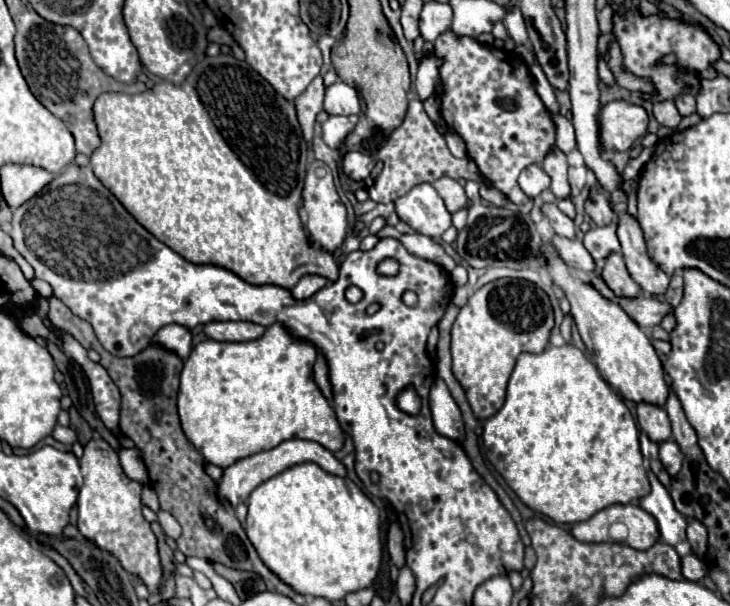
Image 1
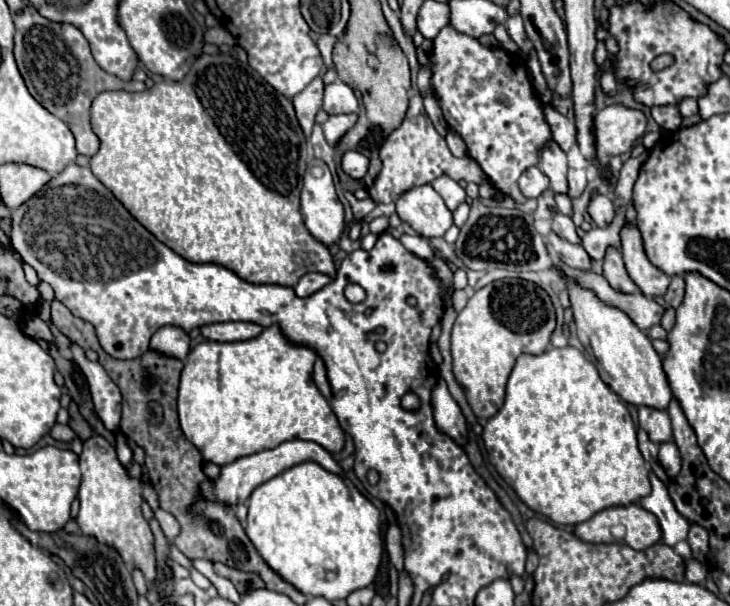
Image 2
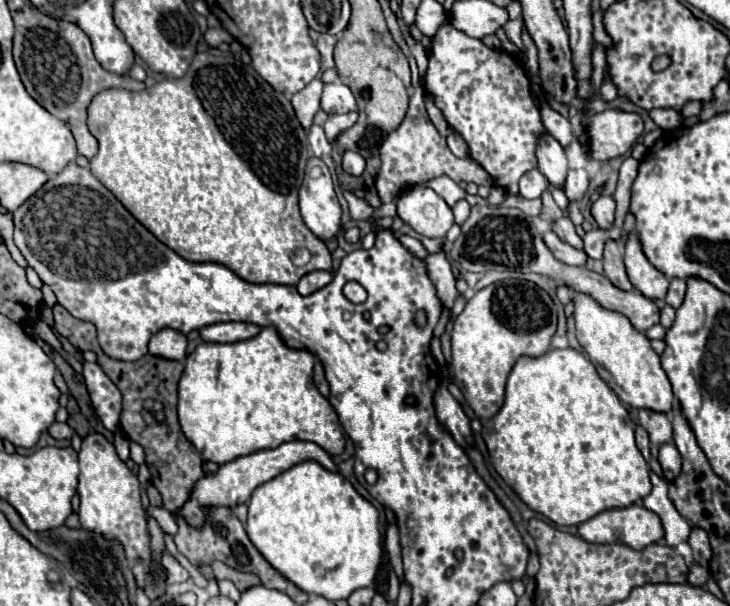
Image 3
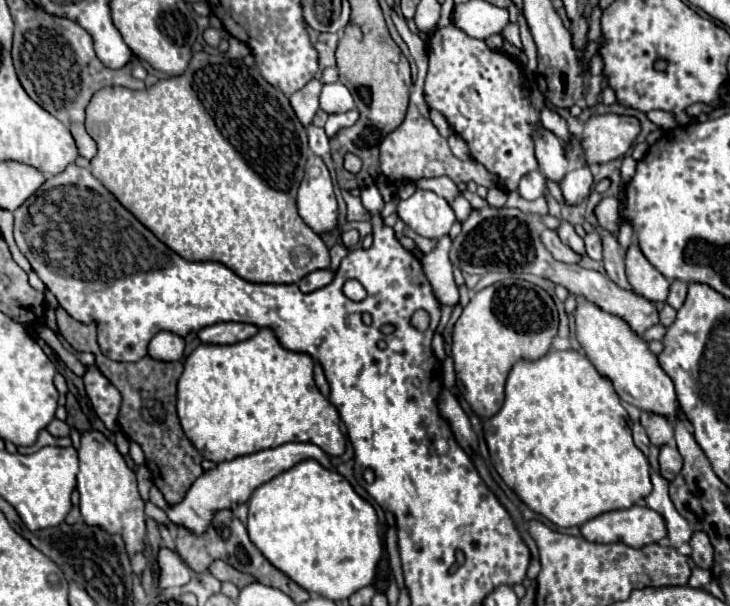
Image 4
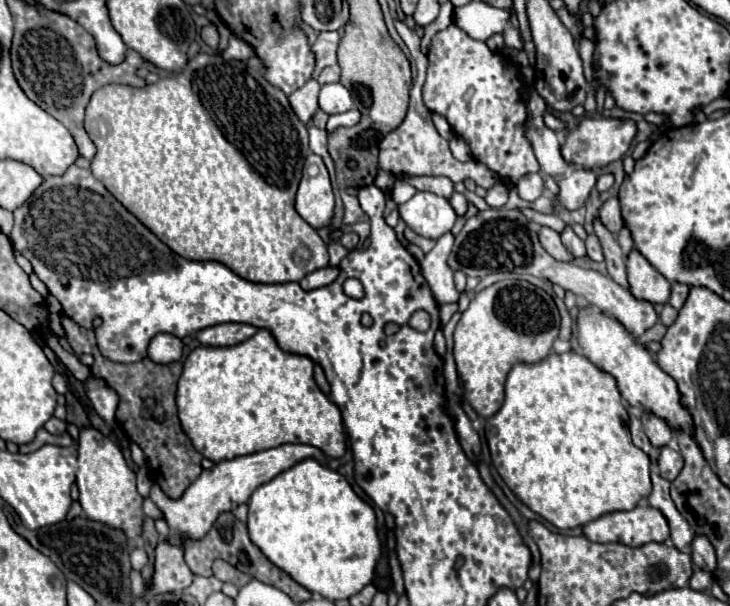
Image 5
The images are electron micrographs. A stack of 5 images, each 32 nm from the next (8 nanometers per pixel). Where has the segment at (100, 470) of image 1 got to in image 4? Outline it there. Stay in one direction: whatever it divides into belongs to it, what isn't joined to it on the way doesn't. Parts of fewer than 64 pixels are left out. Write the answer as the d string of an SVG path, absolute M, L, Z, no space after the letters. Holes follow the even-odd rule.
M98 430L82 432L82 442L78 448L80 472L78 472L78 492L82 518L90 526L100 526L108 532L122 534L128 554L144 550L144 500L136 488L136 474L126 466L116 444L110 442Z

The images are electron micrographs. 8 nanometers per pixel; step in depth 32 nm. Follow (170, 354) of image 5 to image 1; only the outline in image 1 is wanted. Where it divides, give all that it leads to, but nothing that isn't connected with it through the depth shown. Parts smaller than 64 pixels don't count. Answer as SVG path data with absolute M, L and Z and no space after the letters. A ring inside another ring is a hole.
M170 324L156 332L156 336L152 338L152 344L164 344L164 348L172 348L176 356L186 360L192 348L192 336L190 336L190 330L186 330L184 326Z

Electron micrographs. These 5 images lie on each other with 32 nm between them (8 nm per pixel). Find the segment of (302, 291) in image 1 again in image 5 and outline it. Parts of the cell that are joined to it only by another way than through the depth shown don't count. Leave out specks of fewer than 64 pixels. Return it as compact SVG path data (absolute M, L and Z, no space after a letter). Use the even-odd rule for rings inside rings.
M326 266L326 268L314 270L308 276L304 276L300 280L300 286L304 290L314 290L314 288L320 288L320 286L326 286L326 284L334 282L338 274L340 274L340 266Z

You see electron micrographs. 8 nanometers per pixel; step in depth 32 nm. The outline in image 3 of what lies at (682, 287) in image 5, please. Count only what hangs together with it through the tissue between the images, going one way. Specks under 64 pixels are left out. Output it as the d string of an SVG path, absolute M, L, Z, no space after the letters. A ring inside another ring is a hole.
M674 278L666 294L666 304L670 304L672 308L680 308L680 304L684 302L684 296L686 296L686 280Z

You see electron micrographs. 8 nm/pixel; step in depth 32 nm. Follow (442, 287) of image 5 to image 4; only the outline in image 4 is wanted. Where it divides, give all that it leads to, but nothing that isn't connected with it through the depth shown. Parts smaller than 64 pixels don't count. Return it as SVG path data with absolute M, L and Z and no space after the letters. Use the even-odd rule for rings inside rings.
M442 236L436 244L436 248L422 258L424 274L428 276L428 282L432 284L432 290L440 304L454 306L458 304L458 288L454 284L452 276L452 264L448 260L448 252L452 248L452 238Z

